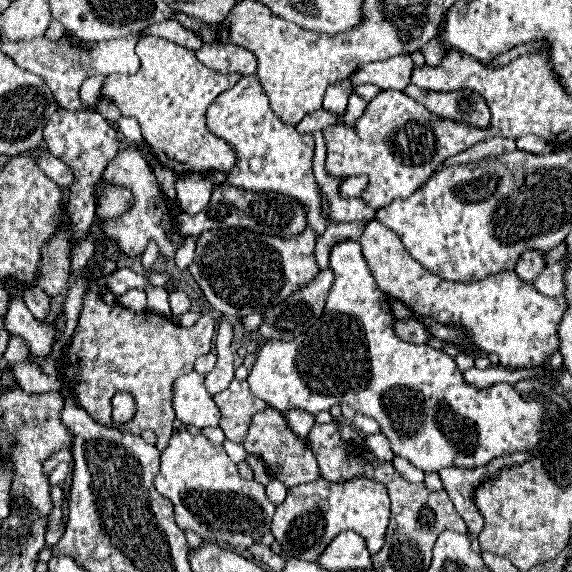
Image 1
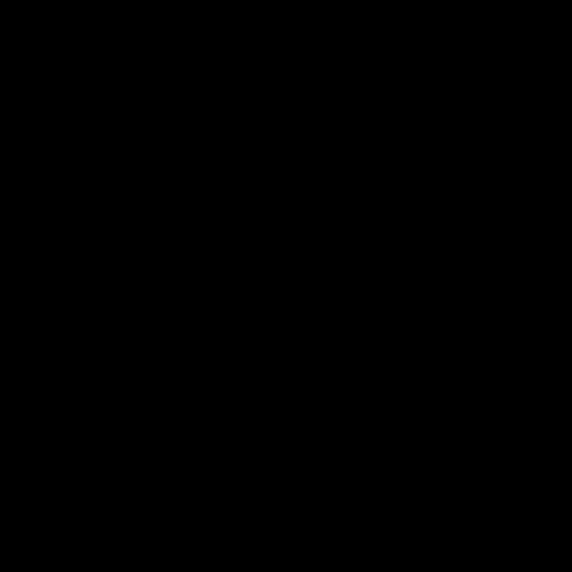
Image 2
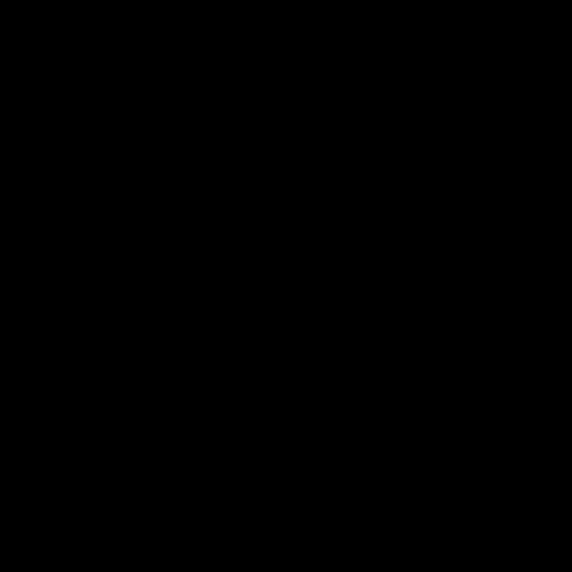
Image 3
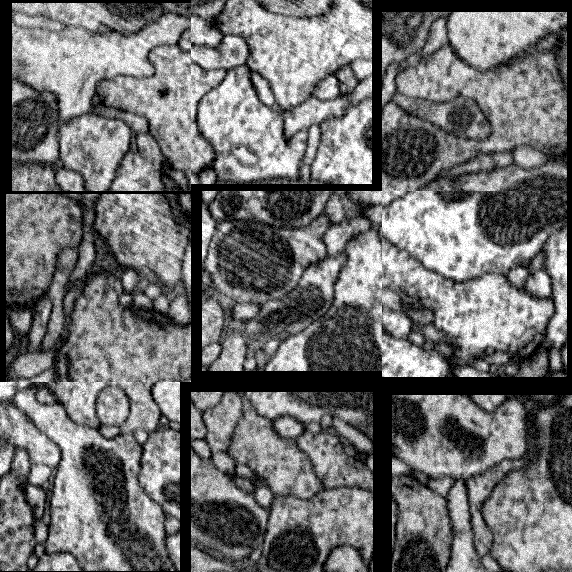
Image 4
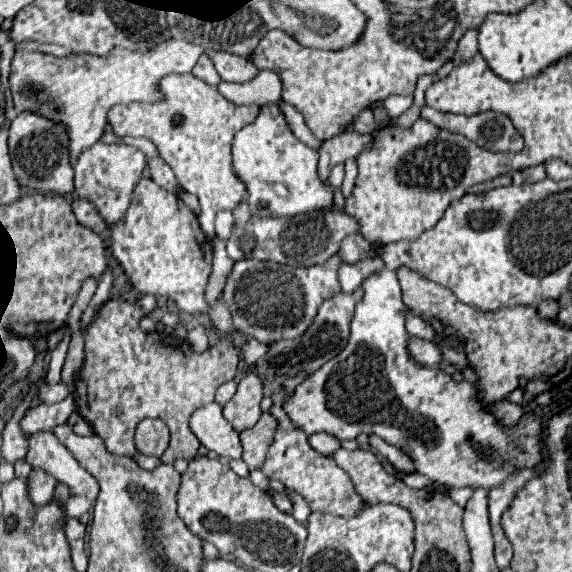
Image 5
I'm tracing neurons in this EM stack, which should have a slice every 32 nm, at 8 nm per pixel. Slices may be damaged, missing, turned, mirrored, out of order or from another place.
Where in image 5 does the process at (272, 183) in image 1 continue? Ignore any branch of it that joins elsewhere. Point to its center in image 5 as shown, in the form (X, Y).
(281, 174)

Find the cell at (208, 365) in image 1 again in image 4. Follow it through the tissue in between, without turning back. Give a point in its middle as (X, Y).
(210, 354)

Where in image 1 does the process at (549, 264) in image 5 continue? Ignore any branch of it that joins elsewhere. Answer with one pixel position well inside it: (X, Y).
(471, 221)

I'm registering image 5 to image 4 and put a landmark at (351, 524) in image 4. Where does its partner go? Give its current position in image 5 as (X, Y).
(389, 540)

